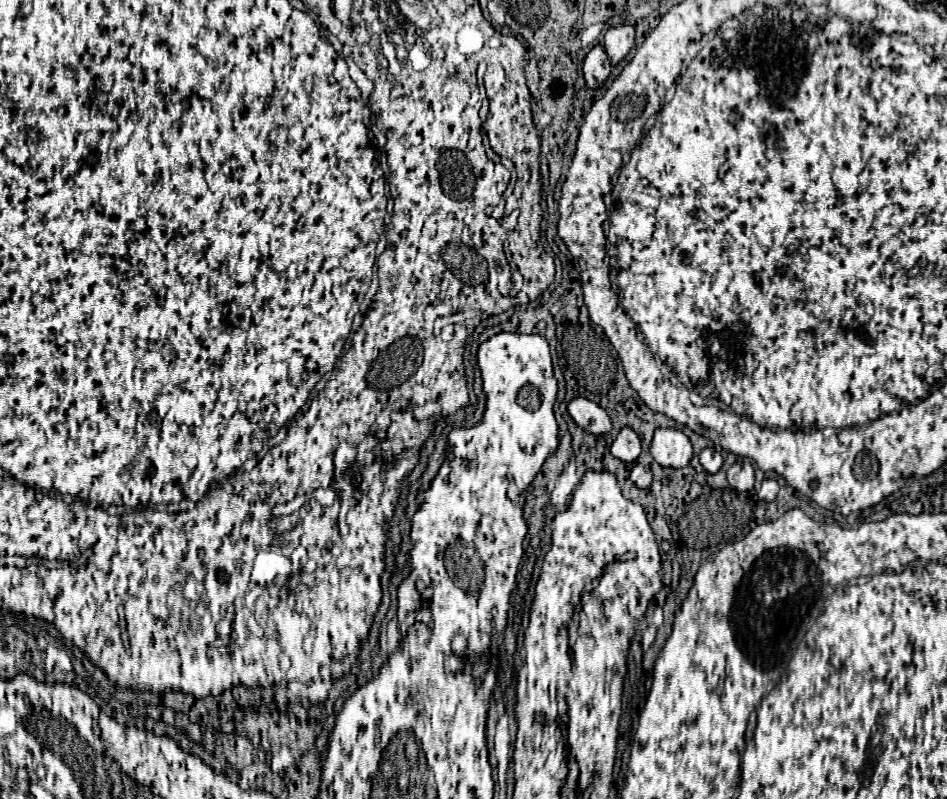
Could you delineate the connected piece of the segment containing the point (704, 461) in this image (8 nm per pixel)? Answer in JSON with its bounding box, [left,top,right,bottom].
[699,448,723,474]

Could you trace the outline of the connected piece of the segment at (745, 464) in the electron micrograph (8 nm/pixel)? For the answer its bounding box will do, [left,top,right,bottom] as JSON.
[727,458,755,492]

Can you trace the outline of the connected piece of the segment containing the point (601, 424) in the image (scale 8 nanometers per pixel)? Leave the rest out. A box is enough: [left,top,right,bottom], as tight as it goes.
[567,396,611,434]

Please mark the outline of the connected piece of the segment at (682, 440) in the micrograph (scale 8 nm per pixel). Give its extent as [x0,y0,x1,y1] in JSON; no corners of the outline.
[651,428,693,468]

